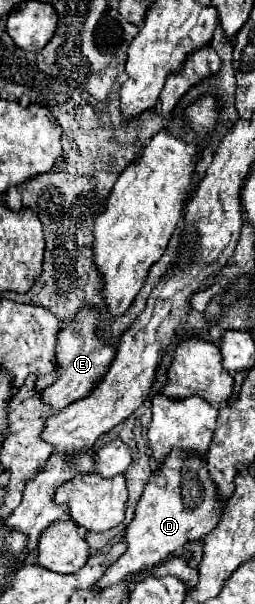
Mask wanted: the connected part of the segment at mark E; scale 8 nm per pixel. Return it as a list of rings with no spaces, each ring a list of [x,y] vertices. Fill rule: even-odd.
[[[83,309],[77,313],[75,321],[67,323],[63,327],[63,331],[59,331],[59,335],[57,335],[55,359],[57,359],[57,367],[59,367],[59,371],[57,371],[59,377],[51,387],[47,387],[41,393],[43,401],[51,407],[53,413],[59,413],[61,409],[71,405],[73,401],[87,397],[93,391],[93,387],[103,379],[103,375],[109,369],[109,363],[115,357],[115,347],[105,345],[95,335],[95,321],[97,321],[97,313],[91,309]]]

